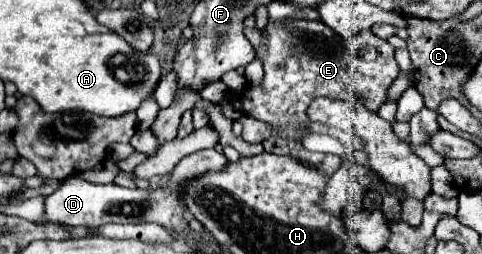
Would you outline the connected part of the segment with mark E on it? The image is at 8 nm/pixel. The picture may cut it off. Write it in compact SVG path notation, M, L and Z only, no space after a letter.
M291 21L289 25L267 25L263 35L257 29L245 29L245 35L263 61L265 79L261 87L245 87L239 91L243 113L277 127L279 135L295 141L305 137L297 129L299 123L305 123L311 133L321 131L317 129L317 123L307 117L307 107L315 97L351 99L355 95L375 113L383 105L387 89L399 75L395 49L371 31L359 33L353 41L341 41L321 21Z

